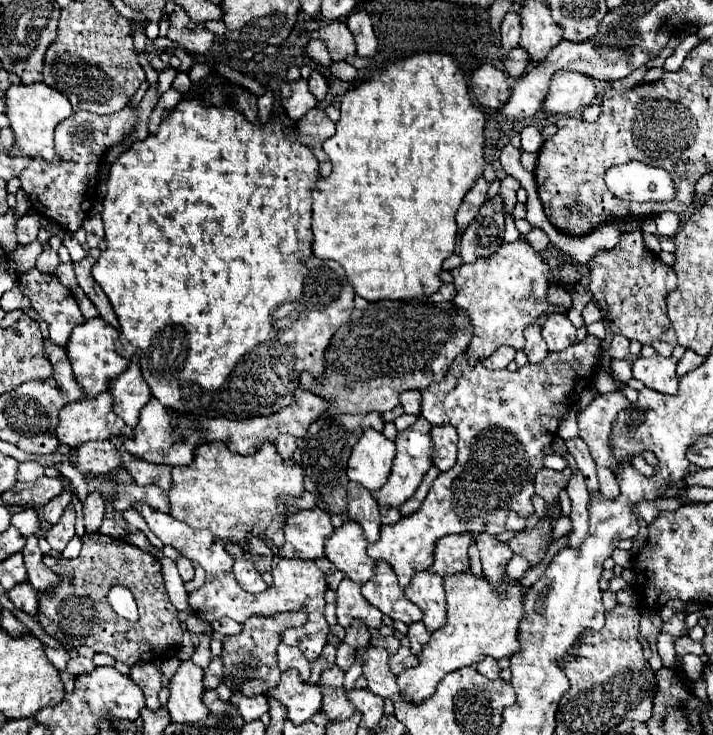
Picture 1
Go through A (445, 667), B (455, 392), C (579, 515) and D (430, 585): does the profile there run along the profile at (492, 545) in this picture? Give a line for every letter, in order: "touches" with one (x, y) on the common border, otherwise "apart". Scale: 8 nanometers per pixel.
A: touches (490, 584)
B: touches (486, 533)
C: apart
D: apart

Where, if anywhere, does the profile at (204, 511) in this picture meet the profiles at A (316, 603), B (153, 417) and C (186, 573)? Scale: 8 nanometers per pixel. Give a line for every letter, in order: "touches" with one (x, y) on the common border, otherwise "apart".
A: touches (196, 528)
B: touches (193, 457)
C: apart

